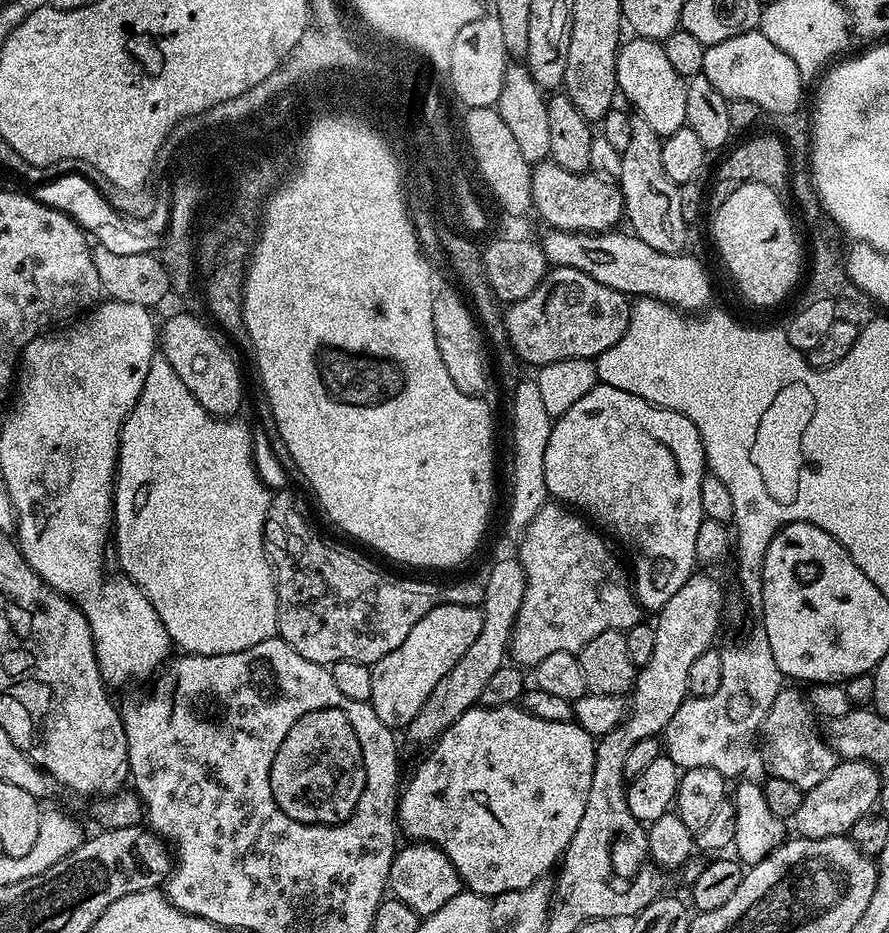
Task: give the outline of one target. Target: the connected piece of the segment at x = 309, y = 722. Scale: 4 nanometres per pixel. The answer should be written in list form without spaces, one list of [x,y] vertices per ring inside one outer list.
[[[323,708],[294,722],[271,762],[270,788],[288,818],[299,824],[340,824],[352,816],[365,789],[361,743],[346,714]]]

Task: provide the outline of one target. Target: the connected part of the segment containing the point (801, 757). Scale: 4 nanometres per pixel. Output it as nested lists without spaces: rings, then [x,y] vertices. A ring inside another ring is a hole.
[[[785,686],[781,688],[780,700],[784,702],[778,702],[766,714],[762,725],[764,764],[768,767],[766,770],[768,776],[783,778],[806,793],[814,786],[818,786],[818,782],[822,782],[822,778],[826,778],[826,774],[830,774],[830,770],[834,770],[838,757],[836,751],[828,745],[821,729],[820,732],[816,729],[817,717],[807,703],[784,704],[786,700],[796,700],[799,696],[801,699],[802,692],[796,688],[799,687]]]

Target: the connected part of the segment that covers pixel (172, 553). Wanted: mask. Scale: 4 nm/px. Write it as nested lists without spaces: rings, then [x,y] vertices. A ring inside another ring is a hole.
[[[163,355],[153,356],[150,371],[146,373],[146,383],[134,410],[124,420],[120,431],[120,457],[116,460],[116,491],[114,493],[114,552],[120,563],[119,571],[133,580],[148,597],[150,606],[158,610],[162,626],[166,626],[173,645],[181,653],[194,656],[214,654],[234,654],[238,650],[250,650],[258,642],[266,642],[277,635],[276,630],[276,579],[272,576],[272,564],[264,550],[264,523],[268,508],[272,504],[273,493],[262,482],[256,469],[256,459],[252,456],[252,432],[236,418],[211,416],[203,406],[186,390],[186,382],[174,374],[174,366],[166,362]]]

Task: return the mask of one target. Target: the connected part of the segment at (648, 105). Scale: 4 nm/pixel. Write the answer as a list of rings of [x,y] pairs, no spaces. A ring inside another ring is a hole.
[[[625,39],[616,54],[616,87],[621,97],[633,104],[635,115],[648,123],[662,138],[685,127],[686,80],[670,66],[663,43],[658,40]]]

